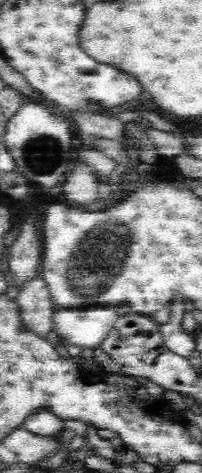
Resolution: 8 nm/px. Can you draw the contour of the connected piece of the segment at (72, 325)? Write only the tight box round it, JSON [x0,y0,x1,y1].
[52,308,117,352]

